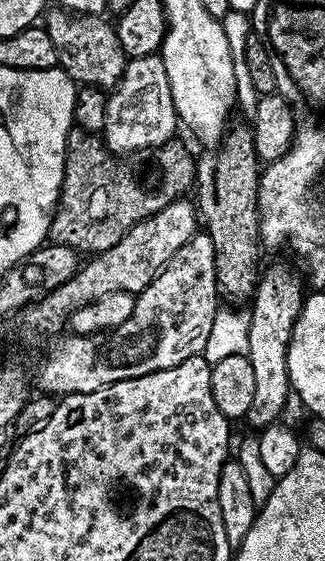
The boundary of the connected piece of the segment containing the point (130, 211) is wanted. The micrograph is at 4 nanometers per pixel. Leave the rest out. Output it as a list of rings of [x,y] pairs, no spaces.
[[[73,126],[68,133],[68,144],[64,154],[64,176],[60,186],[60,202],[52,215],[52,224],[48,230],[48,239],[53,244],[70,246],[79,253],[99,253],[118,245],[118,241],[135,223],[166,209],[175,199],[185,198],[193,190],[196,178],[194,155],[191,155],[179,141],[164,143],[161,147],[151,148],[148,155],[135,171],[128,161],[104,163],[110,158],[110,152],[101,136]]]

